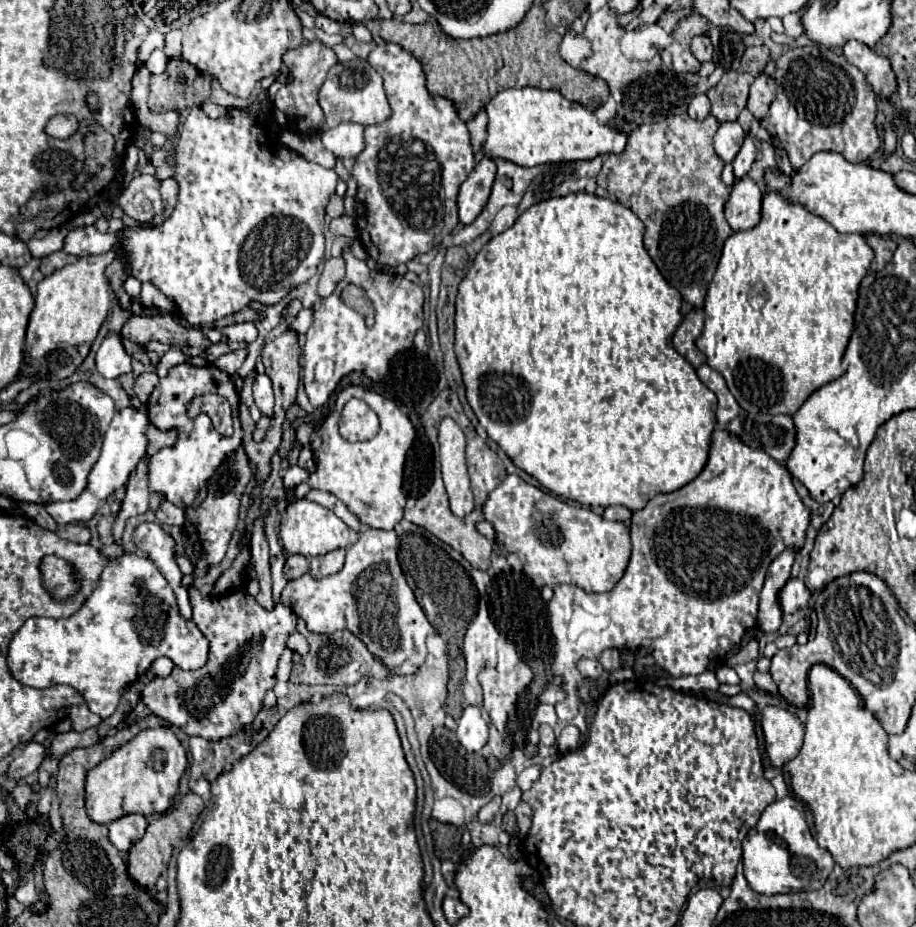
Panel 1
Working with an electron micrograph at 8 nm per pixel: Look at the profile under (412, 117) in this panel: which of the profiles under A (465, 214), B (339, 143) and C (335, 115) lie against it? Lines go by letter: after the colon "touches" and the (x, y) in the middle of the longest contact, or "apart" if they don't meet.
A: touches (457, 194)
B: touches (365, 143)
C: touches (385, 93)

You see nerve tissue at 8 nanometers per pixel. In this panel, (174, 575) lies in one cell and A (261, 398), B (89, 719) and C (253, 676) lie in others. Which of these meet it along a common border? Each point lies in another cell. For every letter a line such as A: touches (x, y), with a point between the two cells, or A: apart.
A: apart
B: apart
C: touches (190, 603)

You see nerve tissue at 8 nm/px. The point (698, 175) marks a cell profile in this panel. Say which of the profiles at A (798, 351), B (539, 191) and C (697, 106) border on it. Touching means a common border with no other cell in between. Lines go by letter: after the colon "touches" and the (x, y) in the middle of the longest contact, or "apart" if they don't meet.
A: touches (715, 269)
B: touches (600, 167)
C: touches (696, 119)

